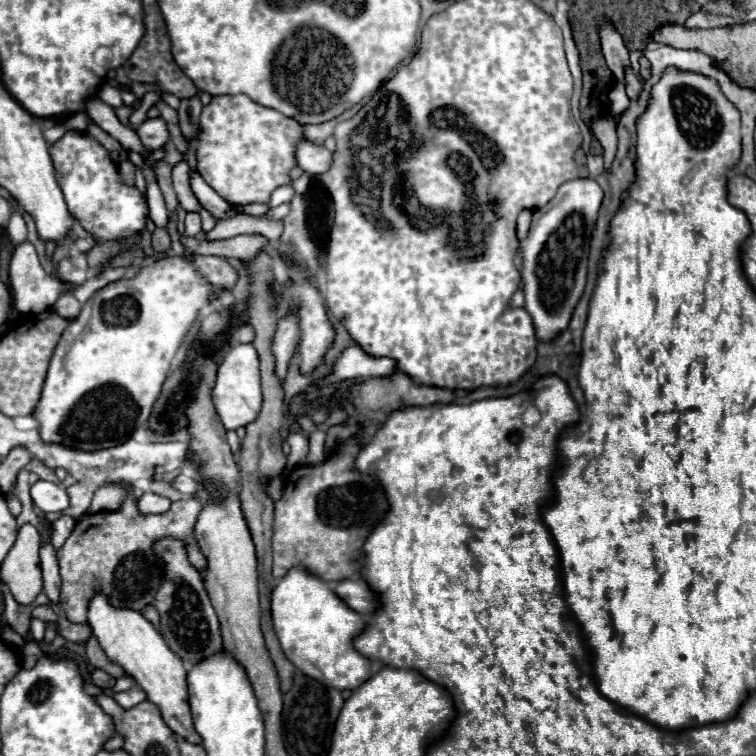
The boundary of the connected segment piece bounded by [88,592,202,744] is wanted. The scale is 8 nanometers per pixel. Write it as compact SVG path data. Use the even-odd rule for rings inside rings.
M94 592L94 596L90 598L88 624L92 628L94 638L100 642L100 648L106 652L108 660L122 666L126 676L132 676L136 684L146 692L148 700L160 708L166 726L190 744L200 744L202 738L194 730L188 706L186 668L182 660L174 656L174 652L170 652L154 624L148 622L140 612L134 612L130 608L114 608L106 600L104 592Z

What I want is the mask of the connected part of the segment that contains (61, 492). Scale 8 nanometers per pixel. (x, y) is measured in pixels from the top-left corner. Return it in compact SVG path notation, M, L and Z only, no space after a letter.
M38 480L32 488L30 488L32 500L34 504L44 512L62 512L68 508L68 494L64 488L60 488L58 484L46 482L46 480Z

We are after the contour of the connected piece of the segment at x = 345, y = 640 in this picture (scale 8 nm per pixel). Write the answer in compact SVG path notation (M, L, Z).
M292 568L272 590L270 598L270 610L272 610L272 624L274 632L282 644L282 652L286 658L304 674L310 676L322 684L330 684L330 688L338 690L354 690L360 684L364 684L370 678L370 660L358 654L352 646L352 638L358 636L364 628L364 618L350 610L330 588L328 582L308 574L302 568Z

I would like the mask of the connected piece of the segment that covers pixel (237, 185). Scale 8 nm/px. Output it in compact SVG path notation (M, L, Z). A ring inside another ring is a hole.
M214 96L200 116L198 172L230 204L268 202L270 192L288 184L288 172L296 166L294 150L302 138L302 126L280 112L252 102L248 96Z

